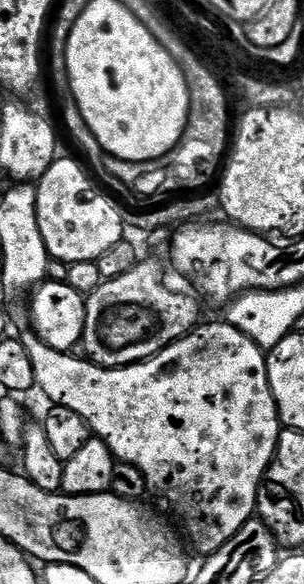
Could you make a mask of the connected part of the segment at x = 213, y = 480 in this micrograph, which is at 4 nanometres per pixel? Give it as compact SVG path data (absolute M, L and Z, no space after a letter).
M224 320L207 322L198 325L197 329L185 334L178 342L173 342L167 348L163 348L163 352L159 352L154 358L148 358L146 362L136 362L133 366L116 368L96 366L84 356L51 348L43 344L43 340L39 340L39 336L31 328L25 328L25 331L20 331L19 334L23 348L27 348L27 356L31 356L31 368L35 368L36 389L42 390L50 398L48 401L52 405L71 408L71 412L83 416L83 420L87 420L90 431L105 441L107 448L111 448L113 457L118 462L126 462L139 468L139 472L143 472L146 487L152 493L154 490L163 501L169 502L170 508L177 513L177 518L181 521L182 528L185 529L184 537L187 542L187 537L189 537L188 545L190 547L193 545L201 556L211 555L219 548L223 548L223 544L227 544L227 540L231 540L231 536L235 536L235 532L239 532L239 528L246 526L254 517L257 509L257 494L269 470L269 465L272 464L276 455L277 441L283 429L275 404L275 396L271 392L271 384L267 376L266 351L260 350L246 334L239 332L239 328L235 328L229 322Z

